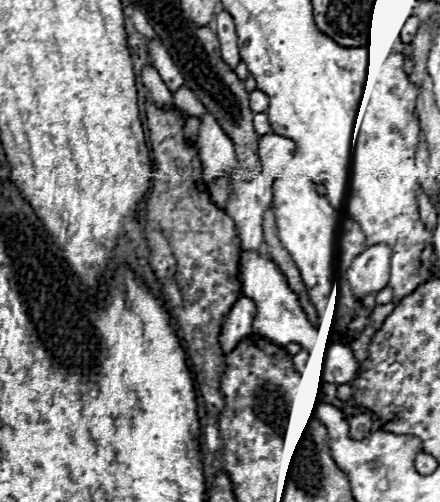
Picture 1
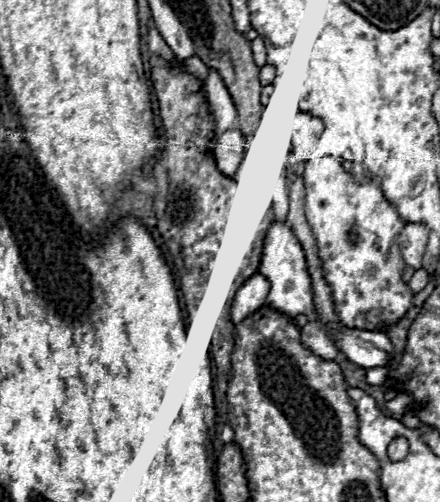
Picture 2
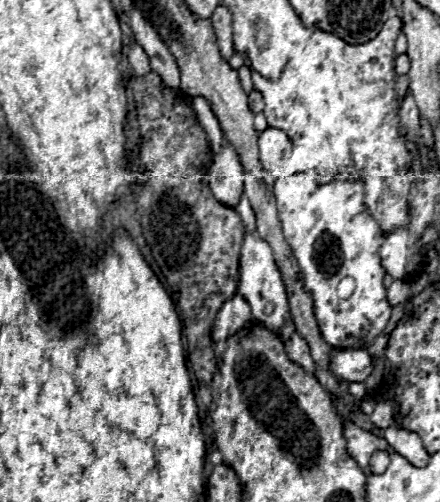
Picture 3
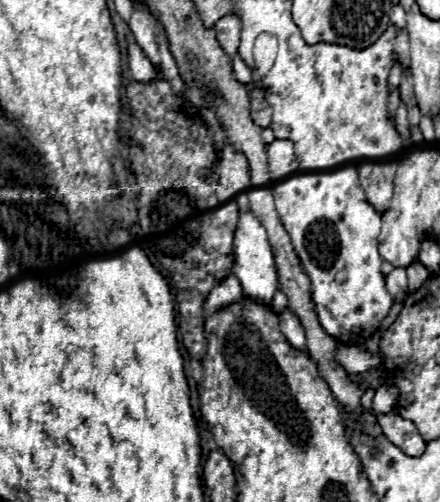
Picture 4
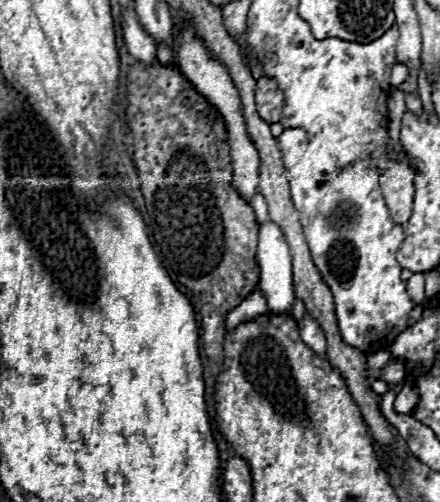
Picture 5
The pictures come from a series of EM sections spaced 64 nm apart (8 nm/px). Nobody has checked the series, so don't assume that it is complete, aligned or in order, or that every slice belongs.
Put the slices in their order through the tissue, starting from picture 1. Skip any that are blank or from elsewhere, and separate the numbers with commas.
1, 2, 3, 4, 5

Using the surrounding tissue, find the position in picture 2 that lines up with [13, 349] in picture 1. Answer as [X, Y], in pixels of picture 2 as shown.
[12, 309]

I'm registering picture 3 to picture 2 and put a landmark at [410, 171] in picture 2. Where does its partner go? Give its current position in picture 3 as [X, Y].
[387, 188]

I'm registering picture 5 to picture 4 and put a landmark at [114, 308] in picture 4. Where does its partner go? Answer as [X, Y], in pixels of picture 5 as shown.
[136, 330]

